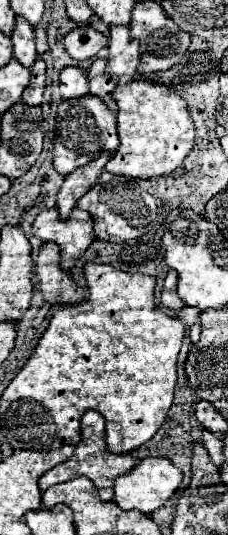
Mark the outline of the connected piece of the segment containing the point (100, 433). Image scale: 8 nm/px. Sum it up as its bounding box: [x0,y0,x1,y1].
[38,411,136,501]

